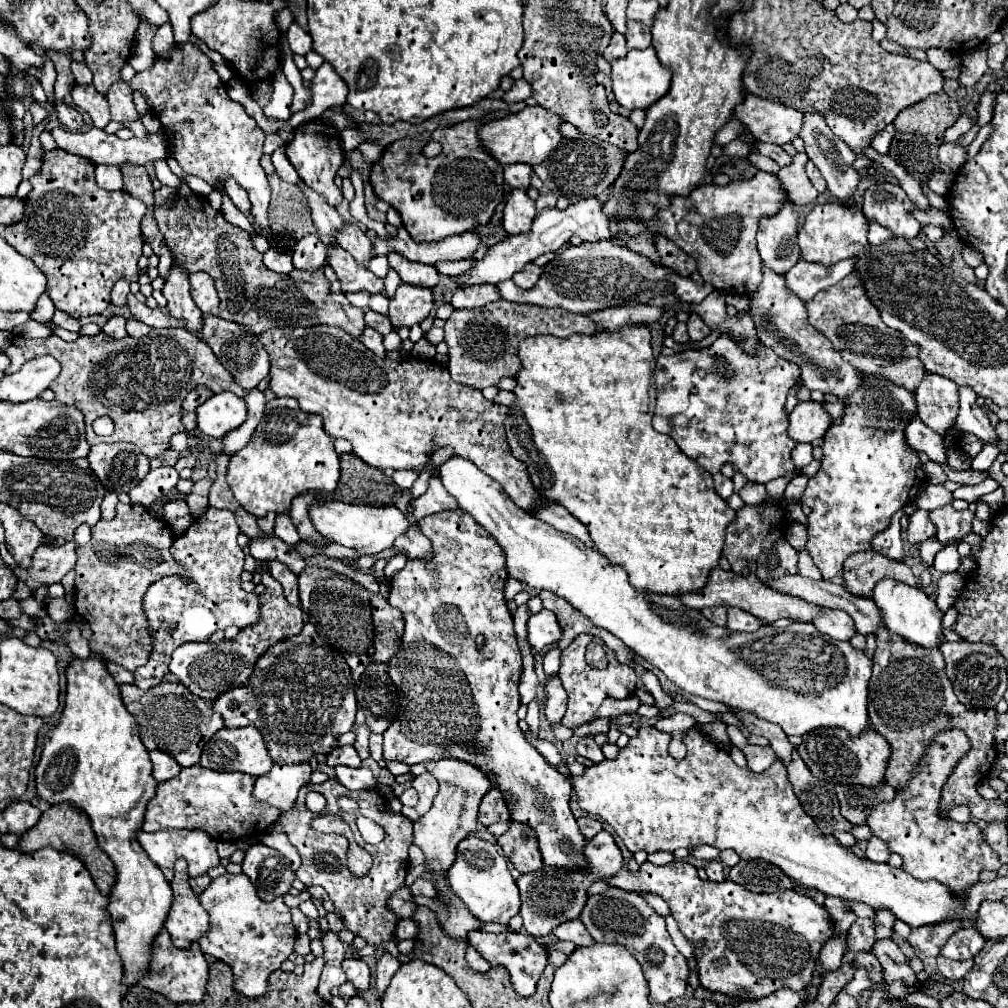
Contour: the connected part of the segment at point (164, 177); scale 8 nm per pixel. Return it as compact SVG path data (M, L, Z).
M165 159L153 161L153 167L155 167L155 173L157 173L157 179L159 179L163 185L171 185L171 187L177 187L177 185L179 185L179 177L169 169L169 165L167 165Z

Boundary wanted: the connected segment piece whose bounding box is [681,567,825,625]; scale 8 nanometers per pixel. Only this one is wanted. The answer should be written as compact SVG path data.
M721 567L711 571L709 583L703 591L699 593L687 593L681 595L683 605L687 607L695 607L695 609L703 609L703 607L713 607L713 605L729 605L729 607L739 607L743 611L749 611L751 615L759 617L765 621L765 625L771 625L775 619L787 617L791 621L813 621L815 617L819 617L819 613L823 613L825 607L819 607L815 603L803 601L801 597L791 597L791 595L783 595L767 585L763 585L753 573L751 575L739 575L733 571L723 571Z

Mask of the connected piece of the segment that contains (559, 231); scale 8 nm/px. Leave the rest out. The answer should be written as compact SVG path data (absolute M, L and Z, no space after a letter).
M583 199L577 201L573 205L569 205L565 211L559 209L545 209L539 219L535 217L533 227L529 233L525 235L513 235L507 237L505 241L493 245L487 253L485 259L477 261L477 265L459 277L461 285L481 285L481 283L499 283L499 281L507 281L513 277L513 273L521 271L527 263L531 263L535 257L547 253L547 251L557 251L563 247L563 243L569 241L569 237L581 237L583 241L601 241L601 239L609 239L611 231L607 227L607 217L601 211L601 203L597 199Z

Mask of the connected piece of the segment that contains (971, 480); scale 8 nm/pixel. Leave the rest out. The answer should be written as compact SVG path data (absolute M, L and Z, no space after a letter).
M943 463L943 471L945 471L947 479L957 481L957 483L965 483L965 485L977 485L977 483L983 483L985 479L991 479L989 471L975 471L975 469L957 471L957 469L951 469L949 463Z

